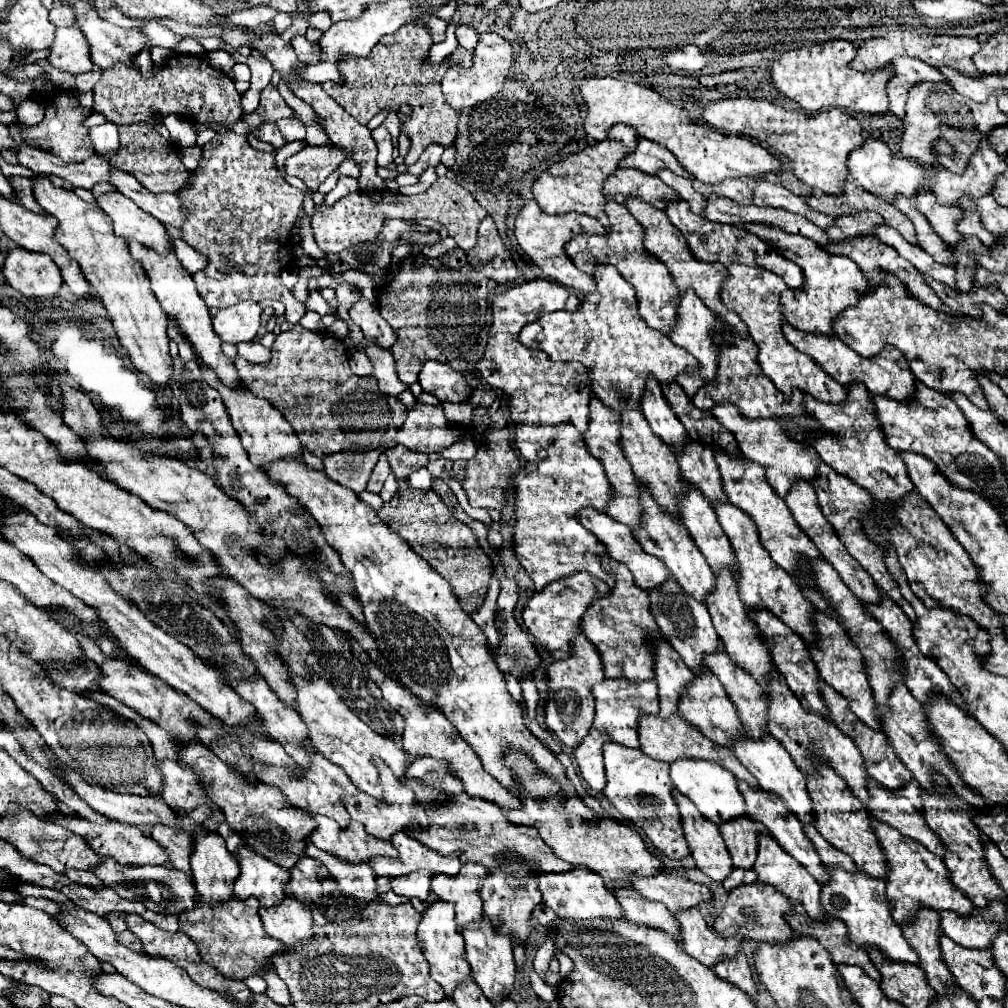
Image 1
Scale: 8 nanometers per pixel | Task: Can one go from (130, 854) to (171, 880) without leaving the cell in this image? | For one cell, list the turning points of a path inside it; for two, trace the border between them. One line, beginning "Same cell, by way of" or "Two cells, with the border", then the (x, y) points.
Two cells, with the border (102, 859), (111, 857), (112, 859), (115, 859), (121, 866), (124, 867), (141, 867), (144, 865), (170, 865)

